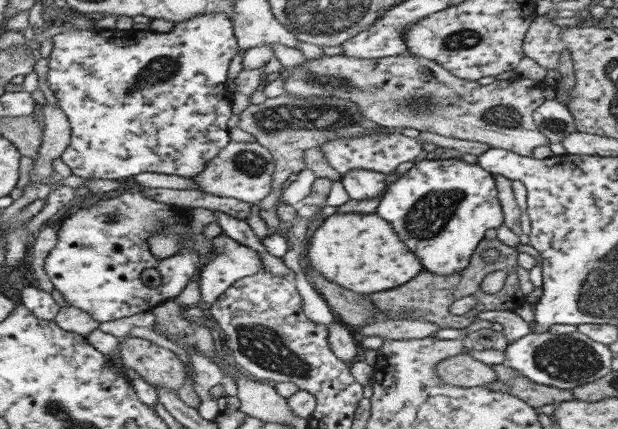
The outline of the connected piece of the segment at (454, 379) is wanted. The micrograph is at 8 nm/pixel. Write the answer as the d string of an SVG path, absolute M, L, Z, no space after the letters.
M467 353L442 361L436 370L442 381L455 387L480 387L493 384L498 379L498 373L492 365L486 365Z

